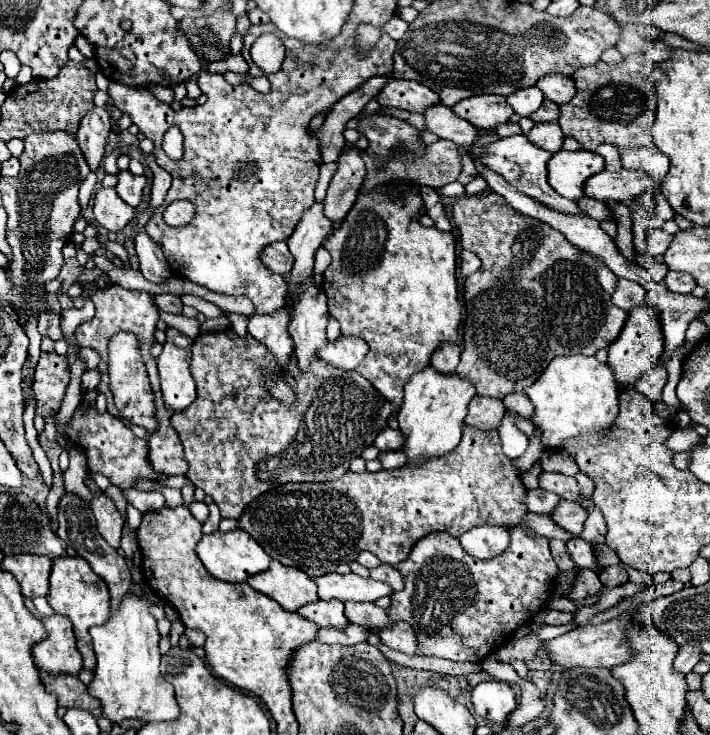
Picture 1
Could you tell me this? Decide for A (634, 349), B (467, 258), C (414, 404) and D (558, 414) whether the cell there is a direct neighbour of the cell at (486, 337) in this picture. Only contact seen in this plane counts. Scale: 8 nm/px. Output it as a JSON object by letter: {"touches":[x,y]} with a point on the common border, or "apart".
{"A":{"touches":[620,330]},"B":{"touches":[478,258]},"C":{"touches":[468,380]},"D":{"touches":[541,374]}}

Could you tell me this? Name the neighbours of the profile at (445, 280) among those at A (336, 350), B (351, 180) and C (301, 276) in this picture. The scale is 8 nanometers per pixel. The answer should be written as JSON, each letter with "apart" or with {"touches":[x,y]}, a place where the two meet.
{"A":{"touches":[364,340]},"B":{"touches":[350,208]},"C":{"touches":[327,236]}}

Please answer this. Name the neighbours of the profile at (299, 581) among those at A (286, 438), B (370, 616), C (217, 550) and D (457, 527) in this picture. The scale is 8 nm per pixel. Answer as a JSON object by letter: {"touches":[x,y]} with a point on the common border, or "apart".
{"A":"apart","B":"apart","C":{"touches":[259,572]},"D":{"touches":[294,566]}}

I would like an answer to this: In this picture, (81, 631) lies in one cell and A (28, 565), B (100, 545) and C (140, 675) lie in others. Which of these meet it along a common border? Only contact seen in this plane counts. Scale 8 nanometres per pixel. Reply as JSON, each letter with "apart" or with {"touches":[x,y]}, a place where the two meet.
{"A":{"touches":[48,578]},"B":{"touches":[98,576]},"C":{"touches":[91,639]}}

